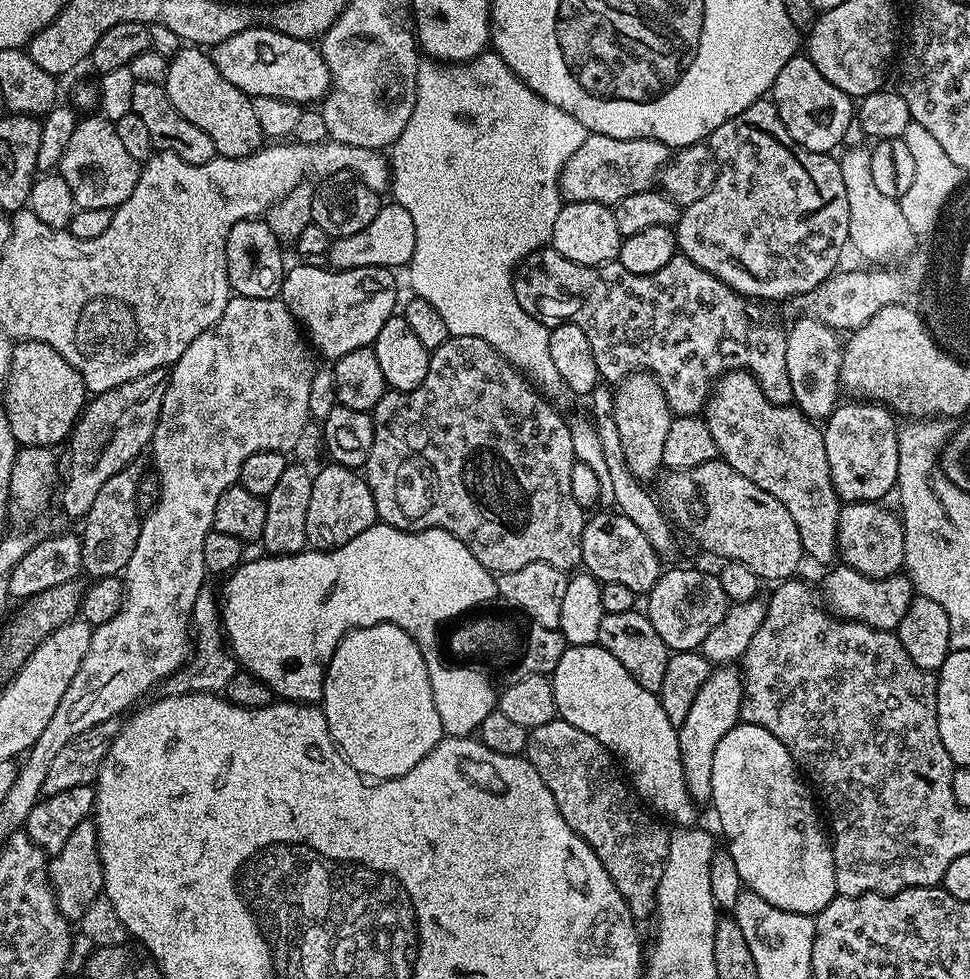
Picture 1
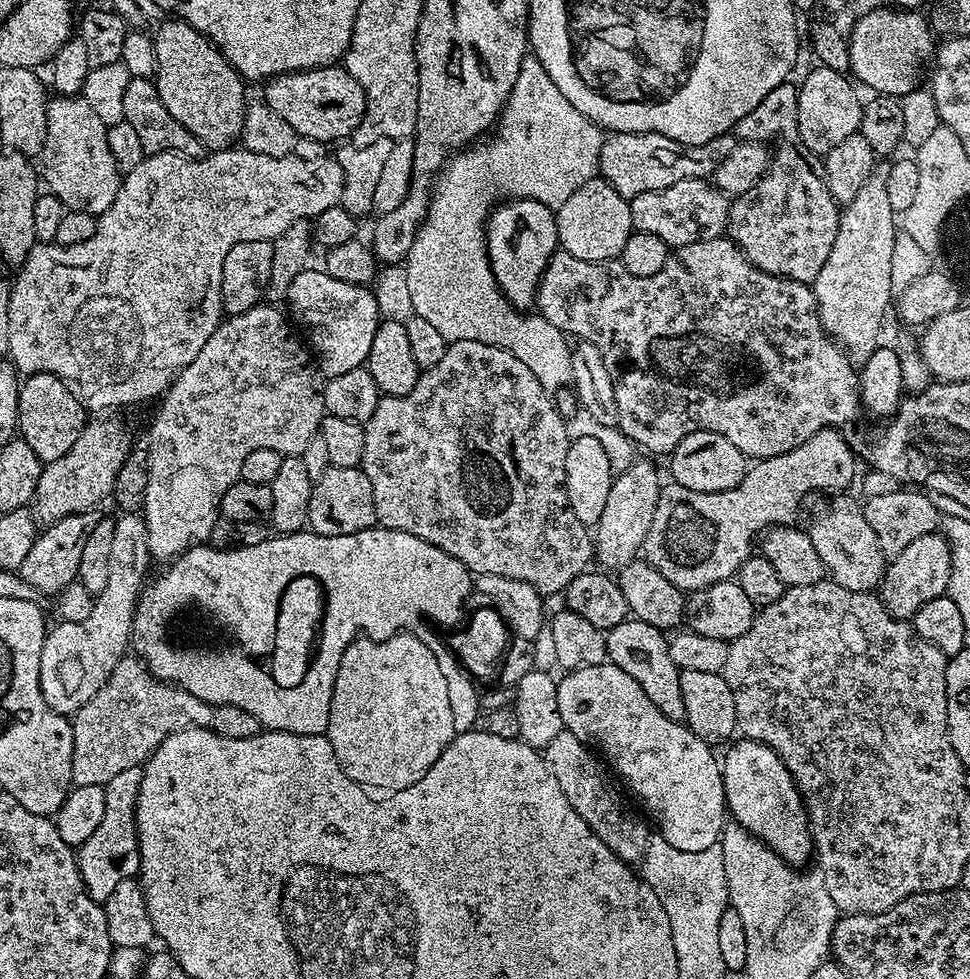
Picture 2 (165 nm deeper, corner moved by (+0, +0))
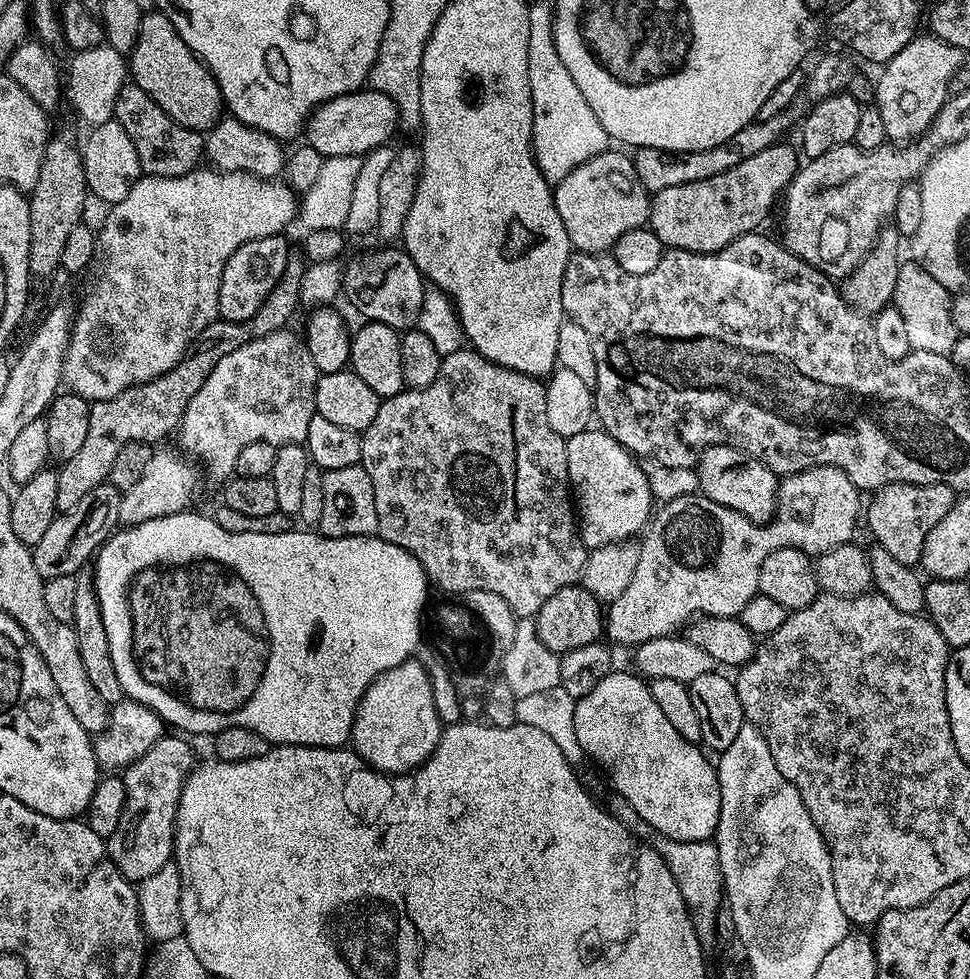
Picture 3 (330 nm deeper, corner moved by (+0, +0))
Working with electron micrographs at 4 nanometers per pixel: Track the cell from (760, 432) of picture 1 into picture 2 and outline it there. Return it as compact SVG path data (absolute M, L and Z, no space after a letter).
M848 494L837 495L840 497L833 502L832 508L813 518L812 528L807 529L807 534L810 542L814 542L814 550L818 550L818 558L822 558L827 579L838 586L846 586L846 590L872 592L880 587L886 558L870 522L866 522L863 507L844 495Z

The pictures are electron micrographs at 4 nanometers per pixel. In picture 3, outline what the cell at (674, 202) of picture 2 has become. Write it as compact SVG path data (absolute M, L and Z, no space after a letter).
M777 142L770 145L766 150L762 150L762 154L754 154L754 158L746 158L746 162L738 162L738 166L734 166L730 170L726 170L722 174L714 174L714 178L702 178L698 182L686 182L682 186L666 186L666 190L655 193L651 197L648 206L648 222L647 227L651 228L654 234L658 234L658 238L664 243L665 249L677 248L678 250L686 250L687 252L717 252L726 246L730 246L730 242L734 242L739 236L744 236L748 232L755 232L761 227L760 223L767 218L772 212L772 207L777 207L778 201L781 199L782 193L792 183L793 176L798 171L798 163L796 164L797 149L785 142Z

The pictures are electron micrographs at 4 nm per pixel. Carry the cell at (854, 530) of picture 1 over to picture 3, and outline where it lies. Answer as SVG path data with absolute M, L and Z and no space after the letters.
M888 484L875 489L869 502L866 524L872 531L875 543L886 550L898 562L909 566L919 565L922 546L926 546L926 534L950 514L954 493L945 484Z

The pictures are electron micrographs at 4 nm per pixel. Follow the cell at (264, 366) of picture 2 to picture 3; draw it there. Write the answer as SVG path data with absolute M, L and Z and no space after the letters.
M292 330L271 332L238 346L238 350L230 350L230 354L210 370L210 378L202 382L202 390L190 398L186 414L180 419L179 447L189 457L200 456L199 463L208 467L209 474L224 482L235 473L242 446L250 446L250 442L270 442L277 446L303 444L306 430L310 430L310 418L316 415L314 394L321 375L314 366L314 358L310 358L307 343L301 337L299 340Z

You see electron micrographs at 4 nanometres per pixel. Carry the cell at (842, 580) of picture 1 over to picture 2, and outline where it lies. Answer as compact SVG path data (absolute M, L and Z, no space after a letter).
M939 531L922 534L922 538L914 538L902 554L898 554L885 567L884 576L880 580L878 595L880 601L890 610L892 616L900 620L911 621L912 616L922 605L930 602L930 598L938 598L948 591L952 555L948 542Z

